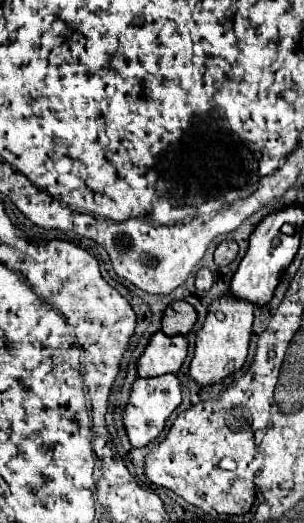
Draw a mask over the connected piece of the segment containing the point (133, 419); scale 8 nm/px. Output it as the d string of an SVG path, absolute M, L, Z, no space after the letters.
M173 373L153 379L135 379L123 411L123 427L127 431L129 443L133 447L145 447L153 439L157 439L165 427L167 417L179 407L179 403L181 403L181 387L179 387L179 379Z

